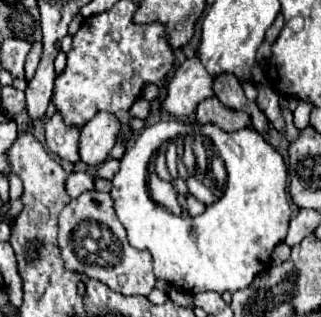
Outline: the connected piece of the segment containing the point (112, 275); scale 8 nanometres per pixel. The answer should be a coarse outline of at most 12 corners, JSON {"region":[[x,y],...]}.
{"region":[[108,194],[64,206],[68,270],[122,296],[154,288],[152,256],[128,244]]}

